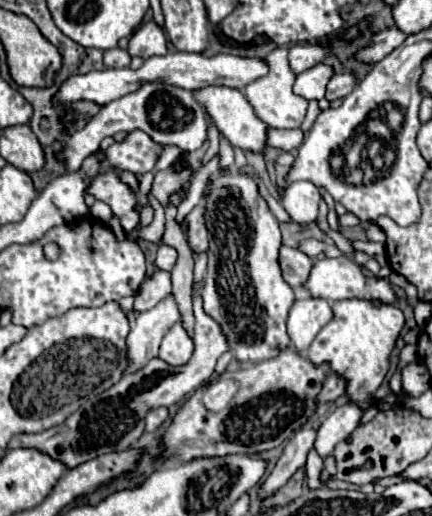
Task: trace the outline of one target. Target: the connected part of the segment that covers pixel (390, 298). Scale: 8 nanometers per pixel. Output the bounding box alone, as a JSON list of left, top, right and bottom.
[305,256,397,306]

